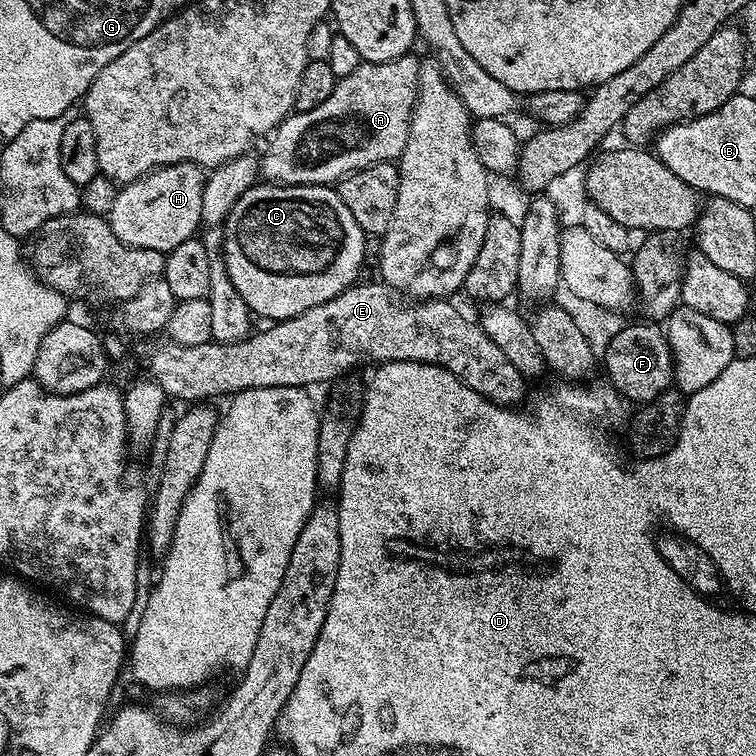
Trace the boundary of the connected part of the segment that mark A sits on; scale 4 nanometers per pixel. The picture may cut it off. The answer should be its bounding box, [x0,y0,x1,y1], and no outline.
[260,55,421,186]

